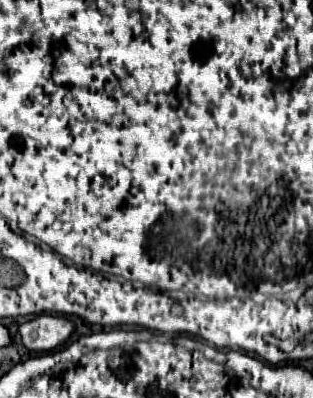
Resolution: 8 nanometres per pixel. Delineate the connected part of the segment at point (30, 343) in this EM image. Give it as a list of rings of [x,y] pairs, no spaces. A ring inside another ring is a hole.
[[[42,313],[18,327],[20,341],[30,351],[50,351],[64,343],[72,331],[74,325],[66,317],[50,313]]]

